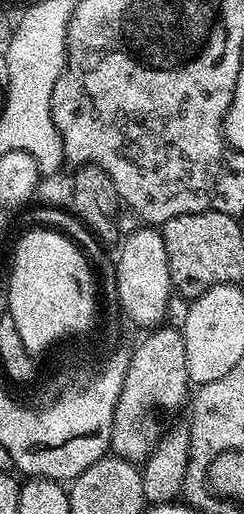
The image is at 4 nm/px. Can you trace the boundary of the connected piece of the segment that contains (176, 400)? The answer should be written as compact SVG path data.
M169 325L151 330L138 348L133 348L130 364L116 401L116 413L112 421L110 451L119 459L128 459L138 465L152 453L152 449L164 434L162 418L166 411L178 411L187 406L192 382L185 364L185 341L181 330Z

